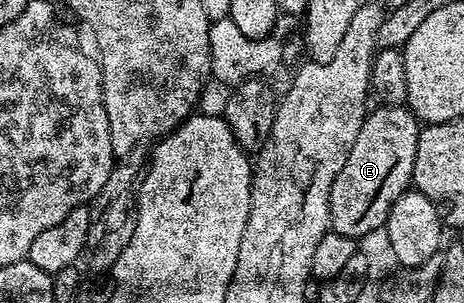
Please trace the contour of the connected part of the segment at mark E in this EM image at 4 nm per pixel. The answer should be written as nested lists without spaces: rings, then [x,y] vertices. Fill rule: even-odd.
[[[384,106],[377,107],[378,109],[373,112],[370,111],[365,118],[364,123],[361,124],[359,134],[356,135],[355,142],[352,144],[351,150],[348,152],[347,162],[344,164],[342,170],[336,175],[335,182],[331,186],[331,194],[328,196],[328,212],[330,229],[341,234],[343,237],[351,237],[359,240],[367,234],[367,232],[384,225],[388,221],[390,210],[393,208],[393,204],[402,195],[406,188],[412,183],[414,162],[415,162],[415,151],[418,149],[418,134],[421,129],[420,121],[408,107],[404,108],[387,108]]]

